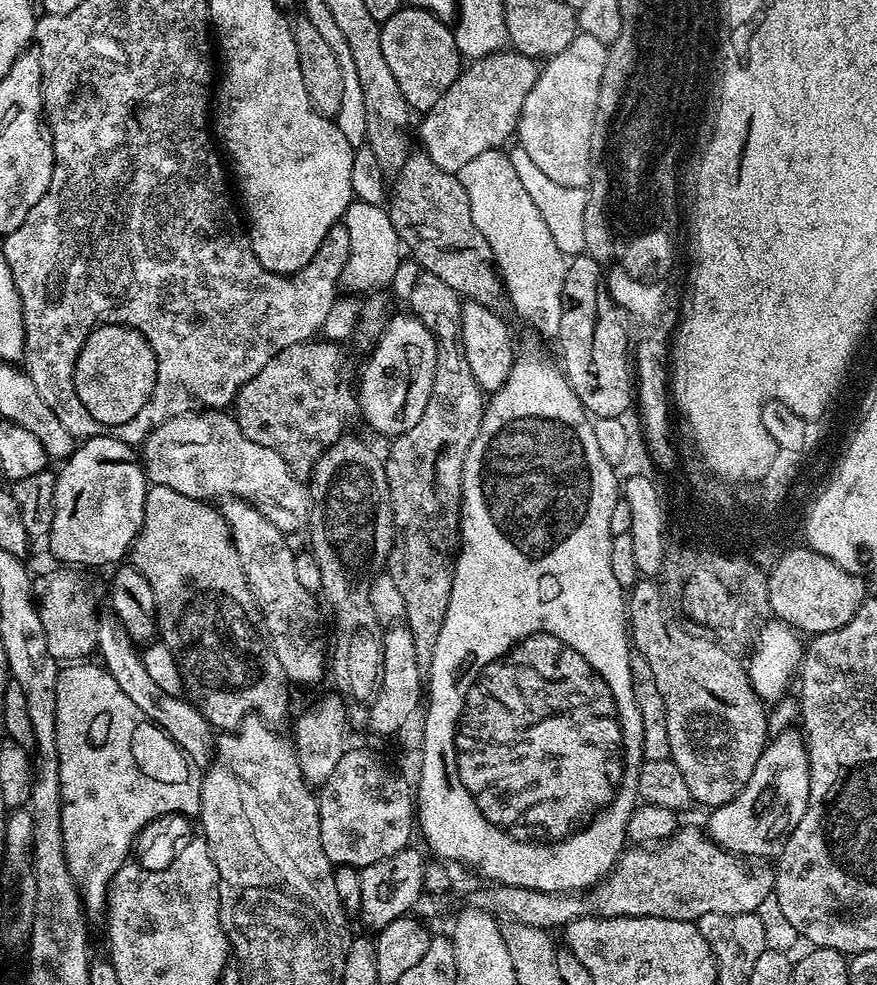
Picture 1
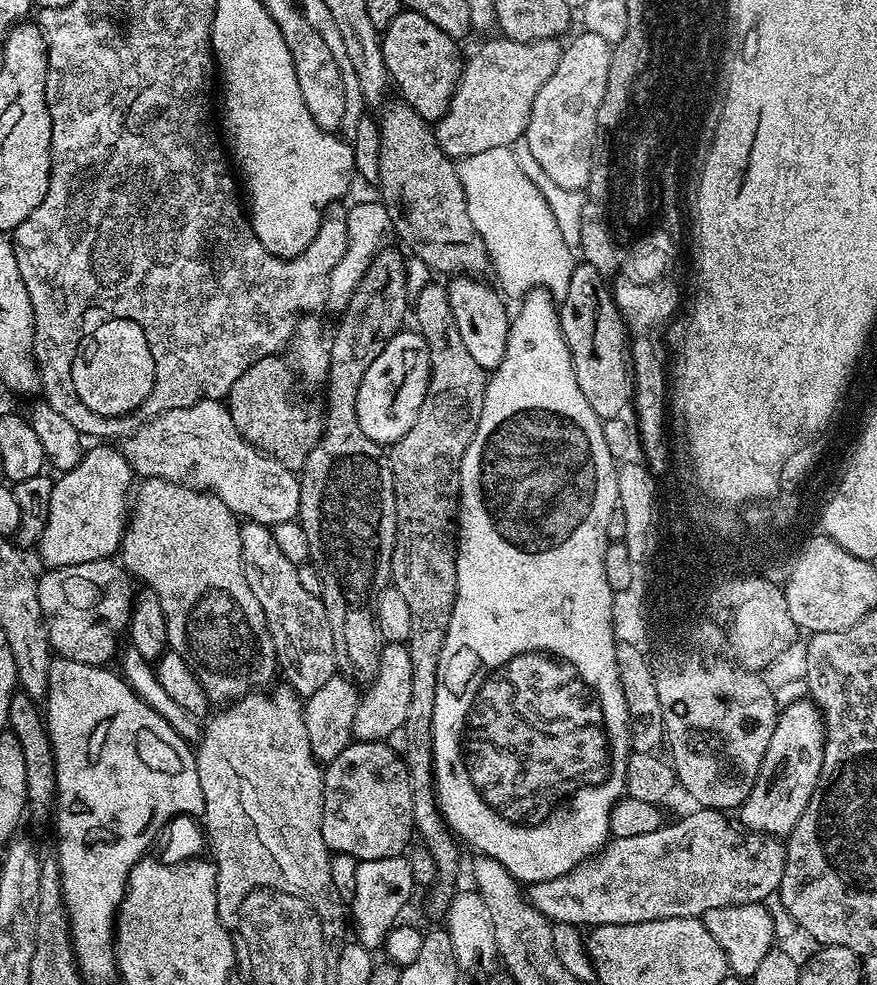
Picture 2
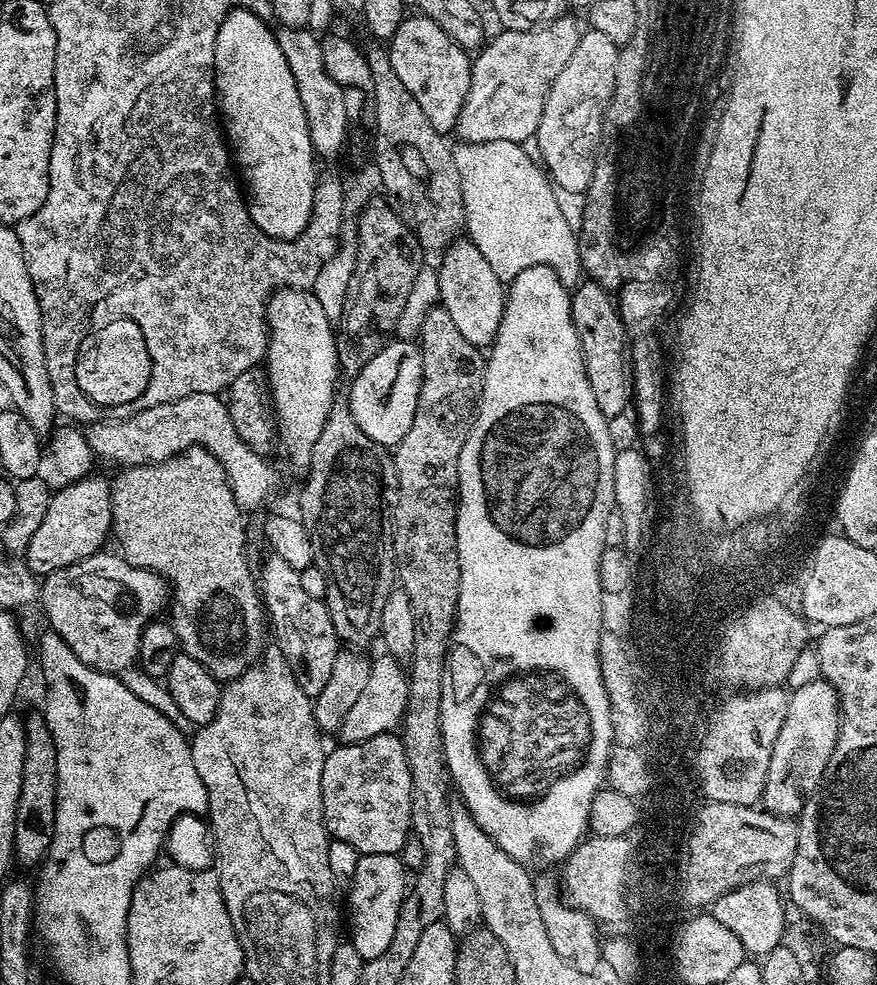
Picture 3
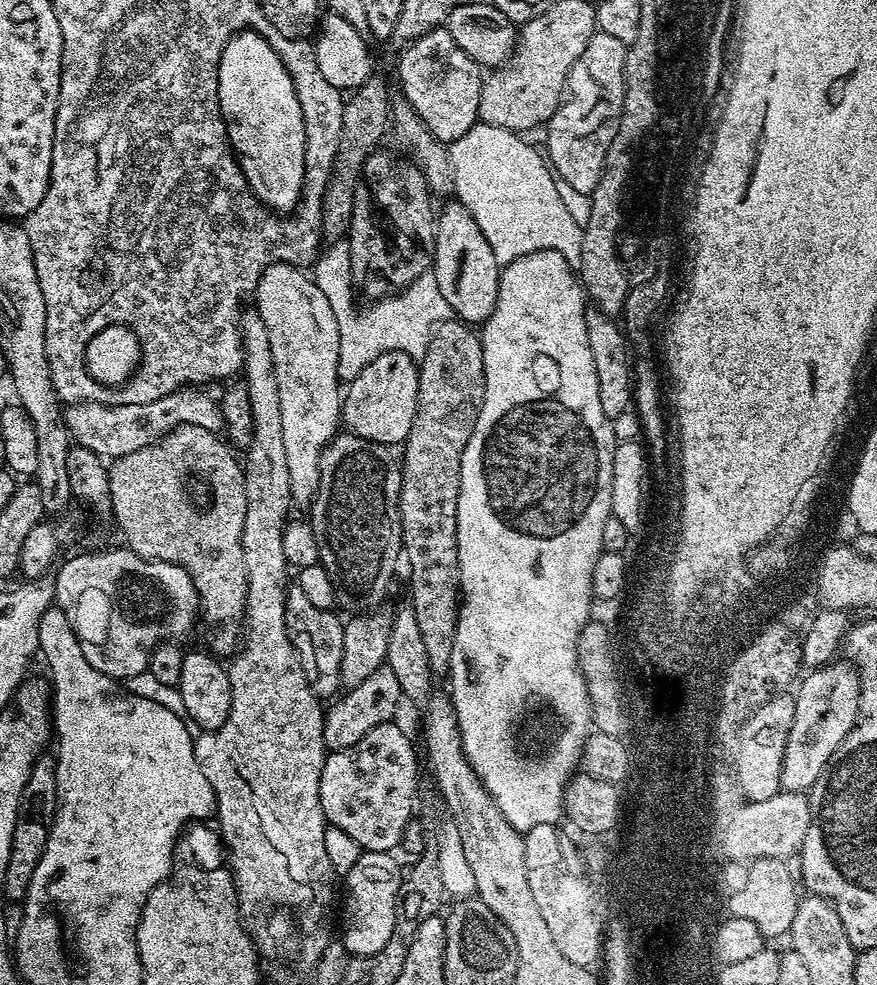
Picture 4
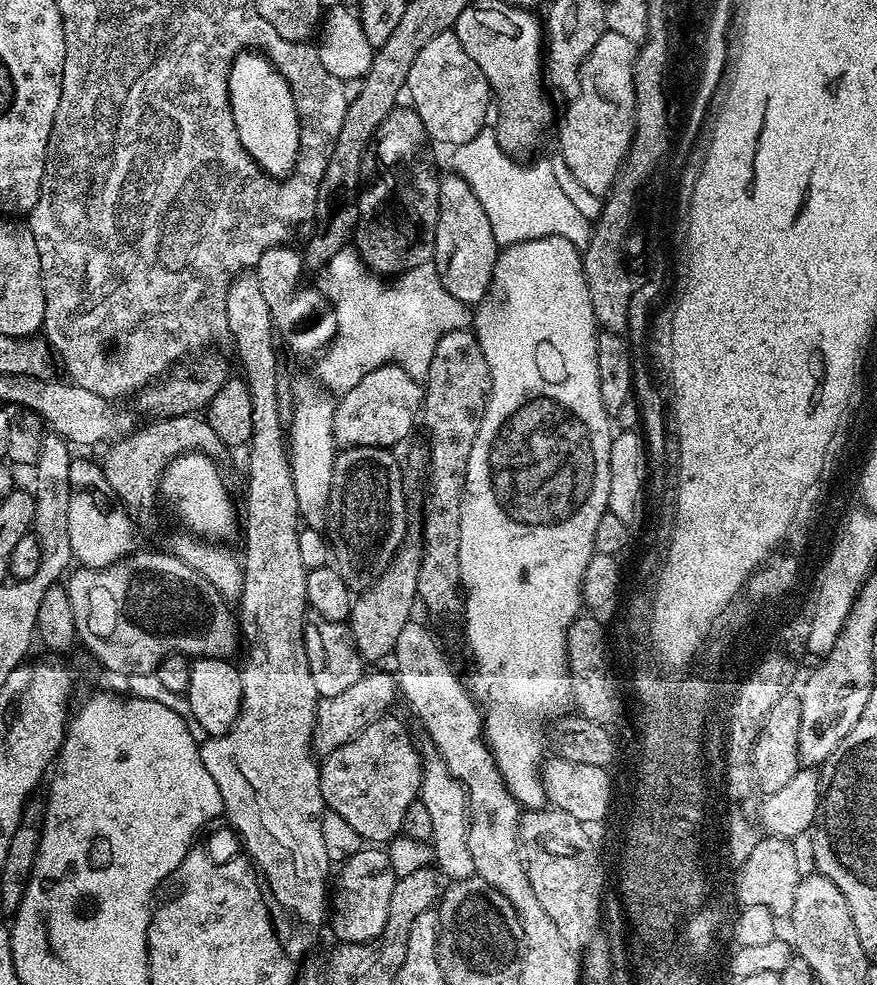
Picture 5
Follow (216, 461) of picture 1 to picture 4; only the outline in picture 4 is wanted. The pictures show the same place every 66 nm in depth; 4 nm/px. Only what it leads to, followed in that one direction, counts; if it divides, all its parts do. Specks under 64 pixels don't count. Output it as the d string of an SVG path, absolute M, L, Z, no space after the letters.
M189 386L180 389L179 392L171 392L154 400L145 399L141 402L142 404L135 404L135 402L129 402L127 404L69 404L63 409L62 415L64 424L68 427L69 437L71 437L79 447L81 444L86 451L93 452L93 454L96 455L93 457L96 458L104 458L100 456L115 458L125 456L126 454L134 454L134 450L142 450L142 446L155 444L159 442L167 432L183 424L202 426L206 430L219 433L224 426L224 419L220 413L219 403L217 403L215 399L211 400L204 392L207 391L197 390L195 387Z

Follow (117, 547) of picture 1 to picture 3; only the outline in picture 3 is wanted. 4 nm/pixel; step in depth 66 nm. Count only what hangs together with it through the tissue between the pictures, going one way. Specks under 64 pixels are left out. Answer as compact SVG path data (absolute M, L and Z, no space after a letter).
M96 475L65 483L64 489L49 499L46 518L42 518L38 530L34 530L34 538L30 538L30 546L22 557L36 577L54 574L54 570L90 558L105 547L104 539L109 539L112 531L112 490L107 479L104 481Z

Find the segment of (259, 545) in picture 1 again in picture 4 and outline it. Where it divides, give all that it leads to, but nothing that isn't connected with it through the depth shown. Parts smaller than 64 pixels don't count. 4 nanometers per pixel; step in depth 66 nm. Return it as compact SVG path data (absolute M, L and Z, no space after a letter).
M299 586L293 587L284 597L286 606L286 626L288 634L292 637L292 644L296 647L298 658L302 662L302 670L308 679L312 691L321 698L335 697L336 688L341 687L340 682L340 651L344 637L344 624L335 615L335 611L319 608L302 594Z

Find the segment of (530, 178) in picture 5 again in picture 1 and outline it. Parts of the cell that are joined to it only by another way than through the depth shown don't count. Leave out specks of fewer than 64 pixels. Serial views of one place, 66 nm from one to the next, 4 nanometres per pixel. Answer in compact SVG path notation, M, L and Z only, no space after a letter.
M500 150L483 152L478 154L478 158L470 158L470 162L462 166L458 175L466 190L466 198L470 198L470 214L474 218L474 226L478 226L478 230L482 230L482 238L490 242L490 250L496 259L496 271L504 282L504 290L508 294L511 307L517 308L526 319L537 320L542 335L559 337L562 322L562 282L568 260L555 245L550 229L538 207L534 206L533 199L526 194L510 158Z

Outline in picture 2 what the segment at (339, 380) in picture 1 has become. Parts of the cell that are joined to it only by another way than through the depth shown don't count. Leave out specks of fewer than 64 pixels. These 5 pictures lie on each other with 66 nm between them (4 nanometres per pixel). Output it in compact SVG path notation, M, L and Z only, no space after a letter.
M277 354L254 362L254 366L250 366L250 370L246 370L246 374L242 374L234 386L230 386L226 403L230 418L234 418L234 426L238 426L238 434L242 434L247 444L253 444L258 451L274 458L291 472L299 473L310 450L314 450L324 432L325 417L321 409L319 412L312 408L307 412L292 397L298 376L293 365L282 357Z

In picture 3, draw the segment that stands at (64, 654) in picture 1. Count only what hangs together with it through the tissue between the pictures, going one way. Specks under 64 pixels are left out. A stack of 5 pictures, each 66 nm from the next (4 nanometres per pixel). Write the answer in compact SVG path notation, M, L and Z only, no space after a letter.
M101 550L54 574L43 577L39 603L44 603L47 627L59 634L86 666L99 672L124 674L137 663L142 630L169 607L170 585L164 577L138 566L130 566L115 551Z

